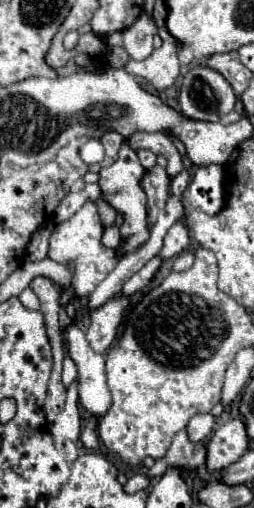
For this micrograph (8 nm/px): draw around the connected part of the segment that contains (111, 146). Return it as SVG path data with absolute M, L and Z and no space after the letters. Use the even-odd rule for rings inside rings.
M110 132L110 134L106 134L106 136L102 138L102 144L104 144L104 148L106 148L106 160L104 160L104 162L100 162L100 164L94 164L94 166L90 166L90 170L98 172L98 170L102 170L104 166L110 166L110 164L116 160L116 156L118 156L118 150L120 150L122 142L124 142L124 138L122 138L120 134L116 134L116 132Z

